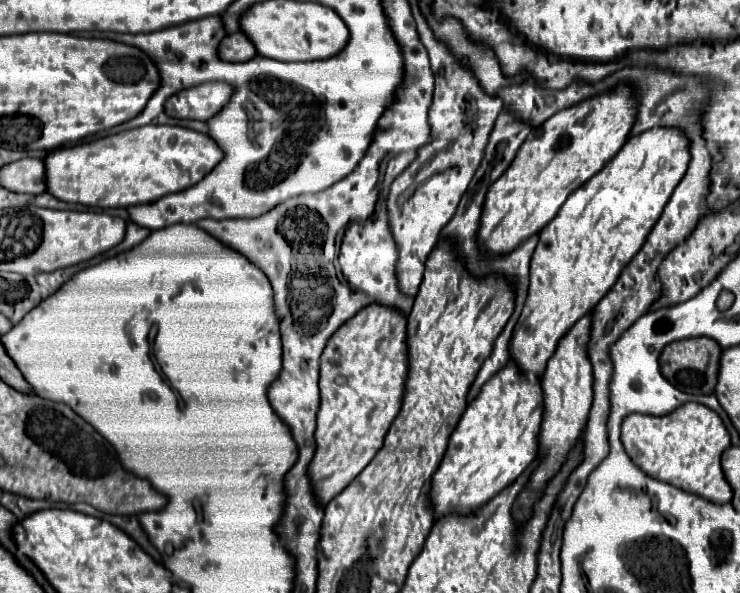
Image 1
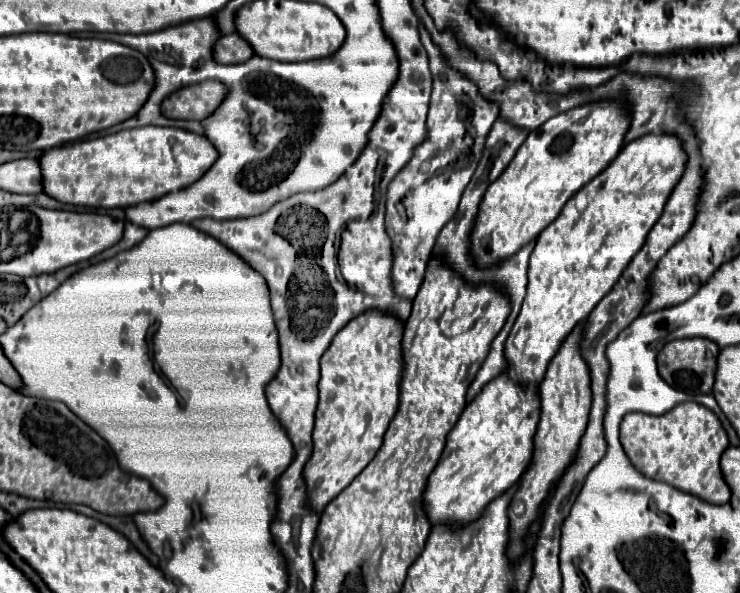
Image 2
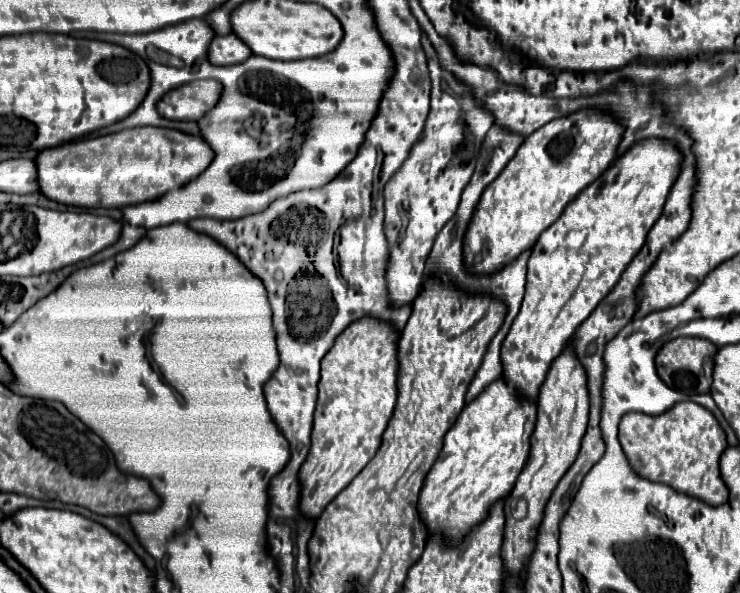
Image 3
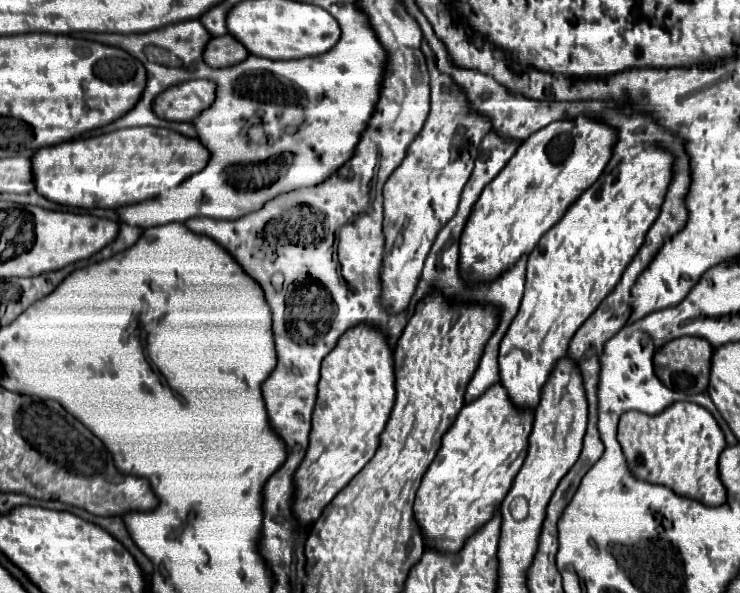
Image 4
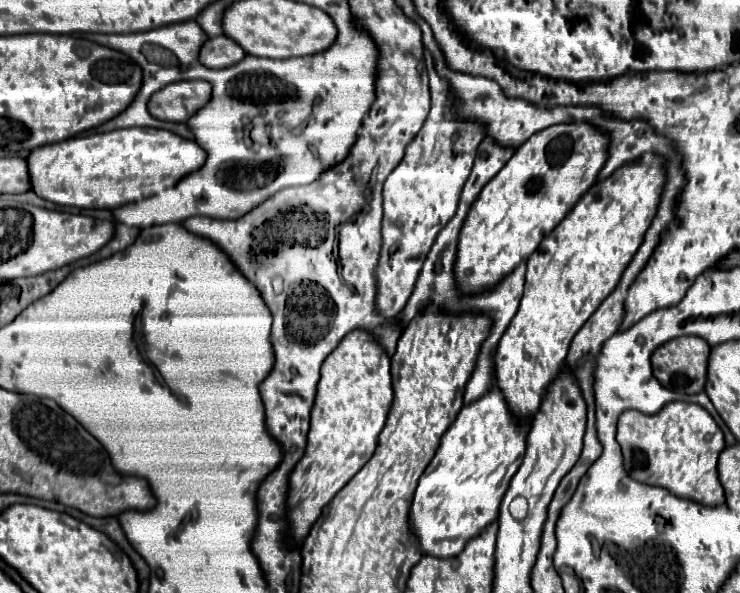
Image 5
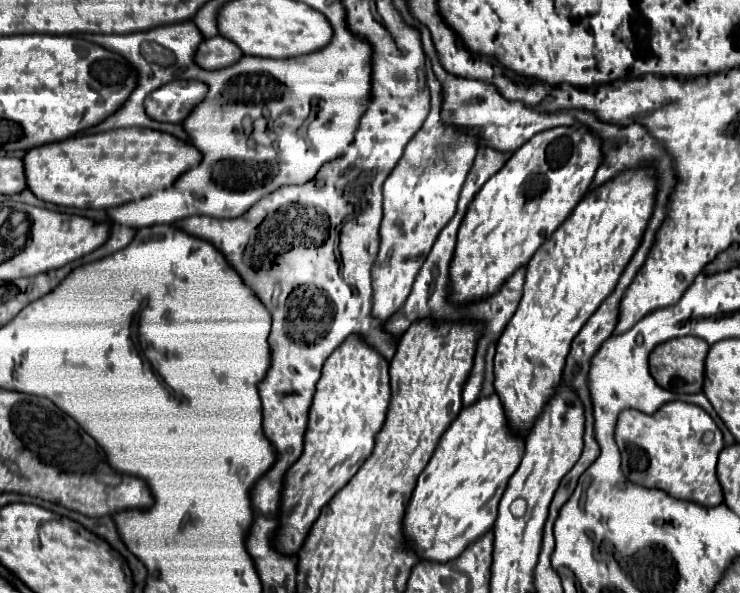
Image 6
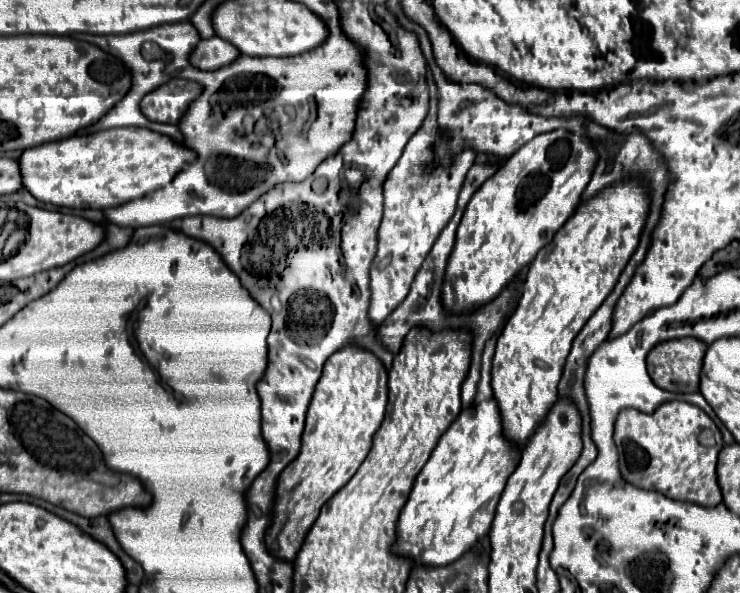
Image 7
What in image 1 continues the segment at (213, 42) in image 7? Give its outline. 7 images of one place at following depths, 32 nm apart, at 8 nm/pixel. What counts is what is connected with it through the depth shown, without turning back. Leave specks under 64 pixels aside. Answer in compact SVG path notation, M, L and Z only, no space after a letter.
M244 32L228 34L220 44L220 58L230 60L230 62L252 60L252 56L256 56L256 54L258 54L256 46L252 44L252 40Z

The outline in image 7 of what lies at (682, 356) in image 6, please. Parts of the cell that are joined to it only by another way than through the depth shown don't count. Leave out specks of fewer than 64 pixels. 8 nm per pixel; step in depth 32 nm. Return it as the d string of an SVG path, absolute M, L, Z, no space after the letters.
M676 338L658 344L656 348L650 350L646 364L648 364L648 374L654 380L656 386L676 392L676 394L688 394L688 392L698 392L700 390L700 372L702 372L702 362L708 346L698 340L698 338Z

